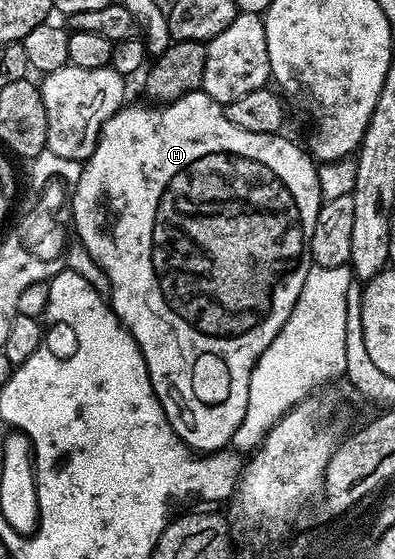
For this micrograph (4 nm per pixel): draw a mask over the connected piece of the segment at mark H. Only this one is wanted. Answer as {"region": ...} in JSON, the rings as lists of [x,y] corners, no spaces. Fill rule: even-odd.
{"region":[[[199,89],[197,91],[189,91],[184,97],[173,99],[170,103],[161,105],[146,105],[150,107],[130,107],[131,105],[123,105],[117,113],[106,122],[96,149],[90,154],[90,158],[85,160],[80,179],[78,183],[73,184],[72,194],[68,199],[69,214],[74,214],[74,225],[72,221],[72,231],[74,229],[77,242],[84,245],[84,249],[88,249],[88,253],[92,253],[92,261],[96,261],[96,265],[100,265],[100,269],[104,269],[104,273],[108,273],[108,281],[110,282],[110,293],[108,302],[118,314],[118,322],[123,328],[134,338],[134,346],[140,349],[142,358],[146,362],[146,368],[150,374],[152,381],[152,389],[154,395],[160,401],[162,411],[168,417],[170,422],[169,427],[174,431],[175,435],[182,438],[183,443],[195,453],[213,453],[229,448],[235,442],[238,430],[240,429],[240,421],[244,421],[244,409],[248,409],[248,381],[252,377],[252,369],[256,365],[256,361],[260,357],[260,353],[264,353],[264,349],[268,349],[268,345],[272,345],[272,337],[276,337],[276,333],[280,333],[280,329],[284,329],[284,321],[288,321],[288,313],[292,313],[292,305],[296,305],[296,297],[300,297],[300,289],[304,287],[304,277],[308,277],[309,267],[312,260],[310,258],[310,246],[312,245],[312,227],[316,225],[316,217],[318,210],[323,205],[323,197],[320,193],[320,185],[318,184],[318,167],[315,160],[312,158],[309,150],[305,146],[297,147],[290,139],[285,139],[285,134],[269,135],[268,133],[248,133],[248,129],[240,129],[240,125],[232,125],[232,121],[228,121],[223,106],[214,101],[212,97],[208,97],[206,92]]]}

